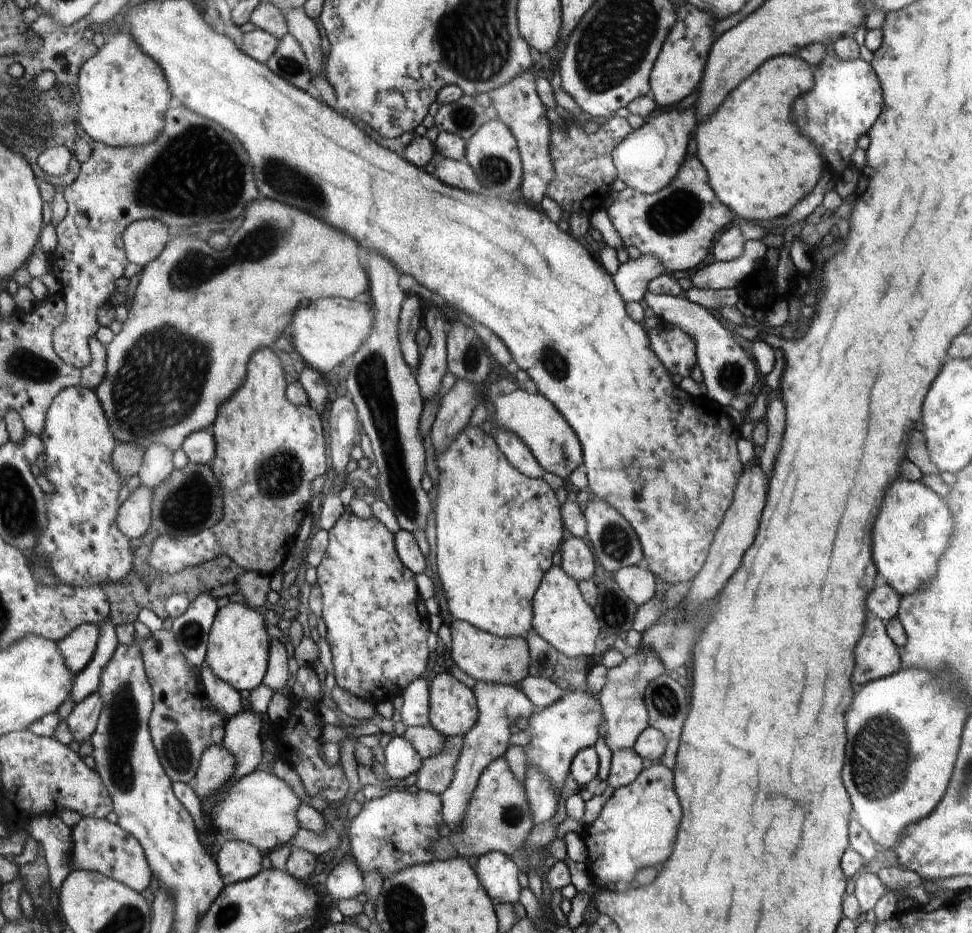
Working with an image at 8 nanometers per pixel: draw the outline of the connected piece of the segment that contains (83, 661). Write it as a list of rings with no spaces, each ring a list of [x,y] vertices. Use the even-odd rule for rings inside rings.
[[[81,624],[68,636],[56,642],[63,652],[65,663],[75,677],[85,670],[96,654],[99,640],[99,626],[97,624]]]

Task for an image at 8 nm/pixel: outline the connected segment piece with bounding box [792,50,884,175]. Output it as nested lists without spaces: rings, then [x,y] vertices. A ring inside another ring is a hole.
[[[830,50],[825,59],[813,68],[814,86],[811,91],[794,100],[793,121],[821,148],[823,160],[826,160],[834,168],[834,172],[840,175],[852,165],[850,155],[857,148],[856,139],[862,134],[867,134],[881,115],[884,108],[883,90],[871,64],[860,58],[855,61],[843,61]]]

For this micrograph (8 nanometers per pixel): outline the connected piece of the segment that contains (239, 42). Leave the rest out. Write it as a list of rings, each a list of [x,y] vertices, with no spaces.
[[[226,26],[226,34],[230,37],[243,53],[254,60],[266,63],[267,60],[276,52],[279,40],[269,32],[262,29],[255,29],[251,32],[242,33],[236,26]]]

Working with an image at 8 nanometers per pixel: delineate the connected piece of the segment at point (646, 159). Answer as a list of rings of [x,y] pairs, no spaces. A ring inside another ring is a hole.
[[[695,106],[683,112],[673,109],[658,116],[650,116],[648,122],[641,128],[634,129],[634,132],[613,151],[617,178],[622,180],[626,187],[647,195],[668,187],[687,159],[686,148],[690,142],[690,134],[696,130],[697,125]]]

